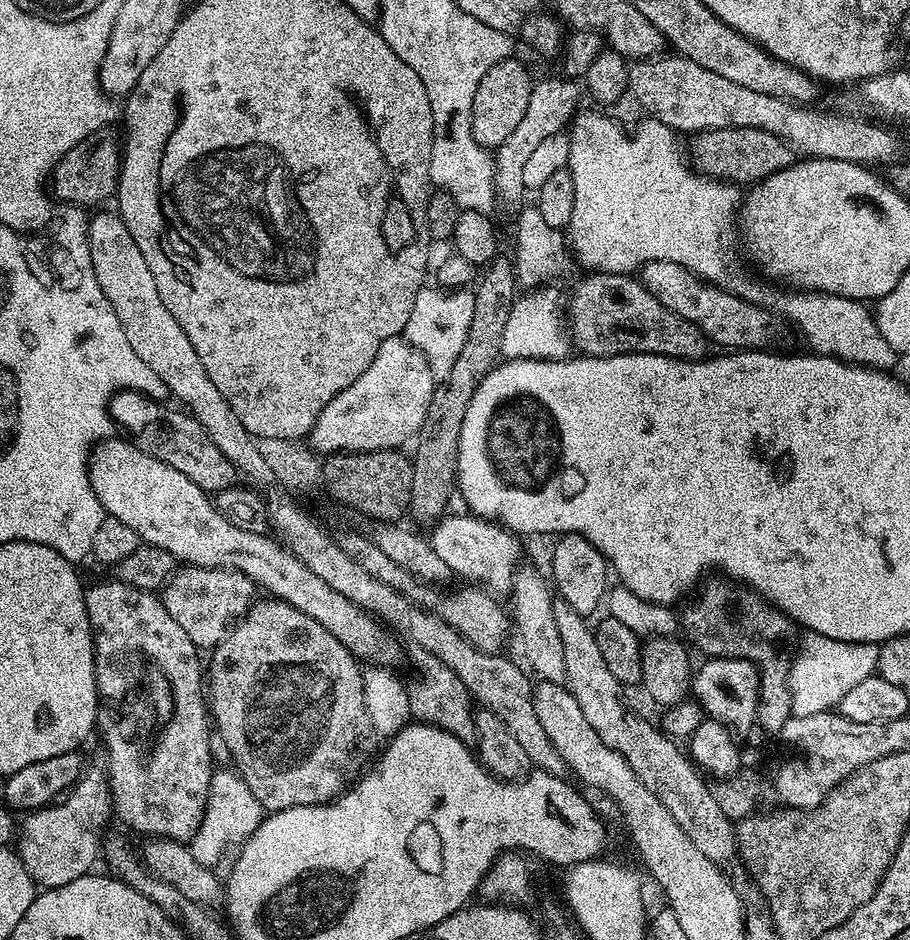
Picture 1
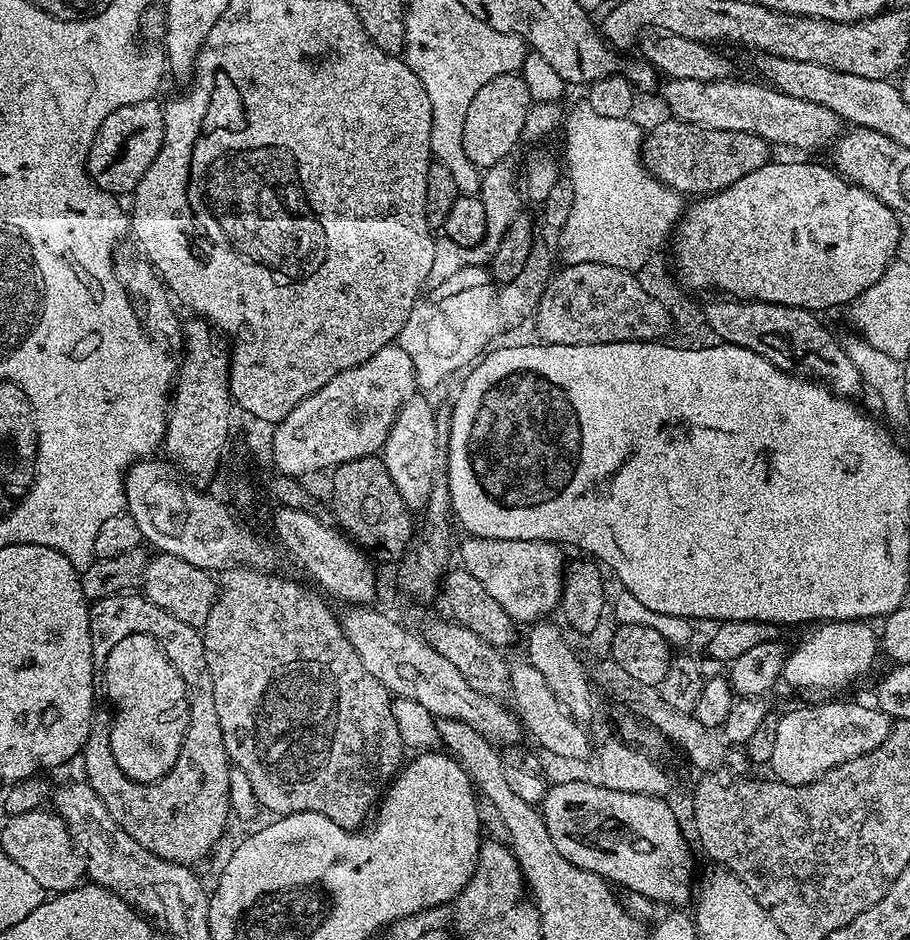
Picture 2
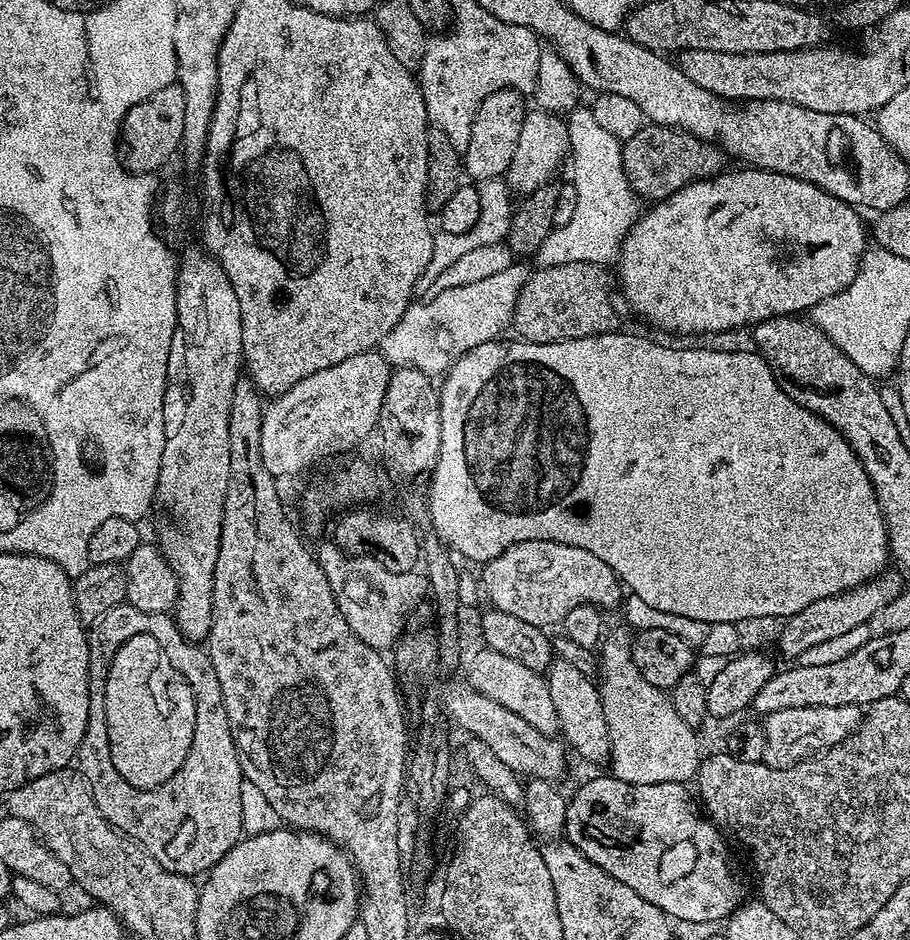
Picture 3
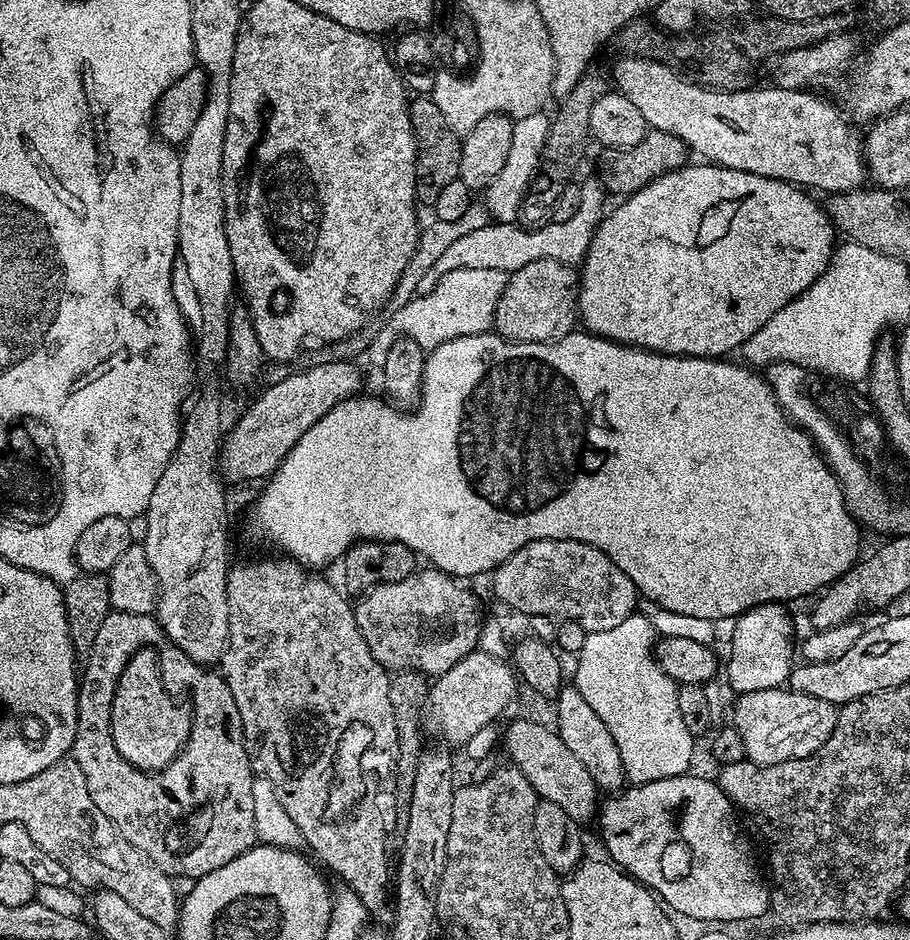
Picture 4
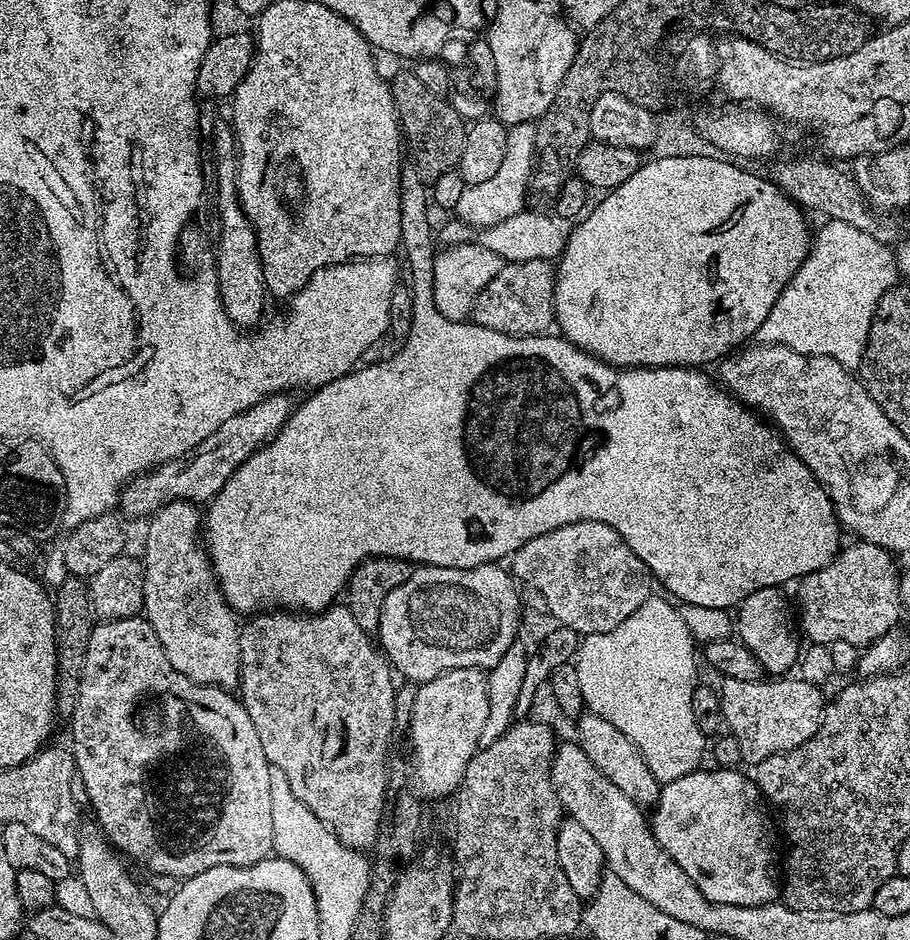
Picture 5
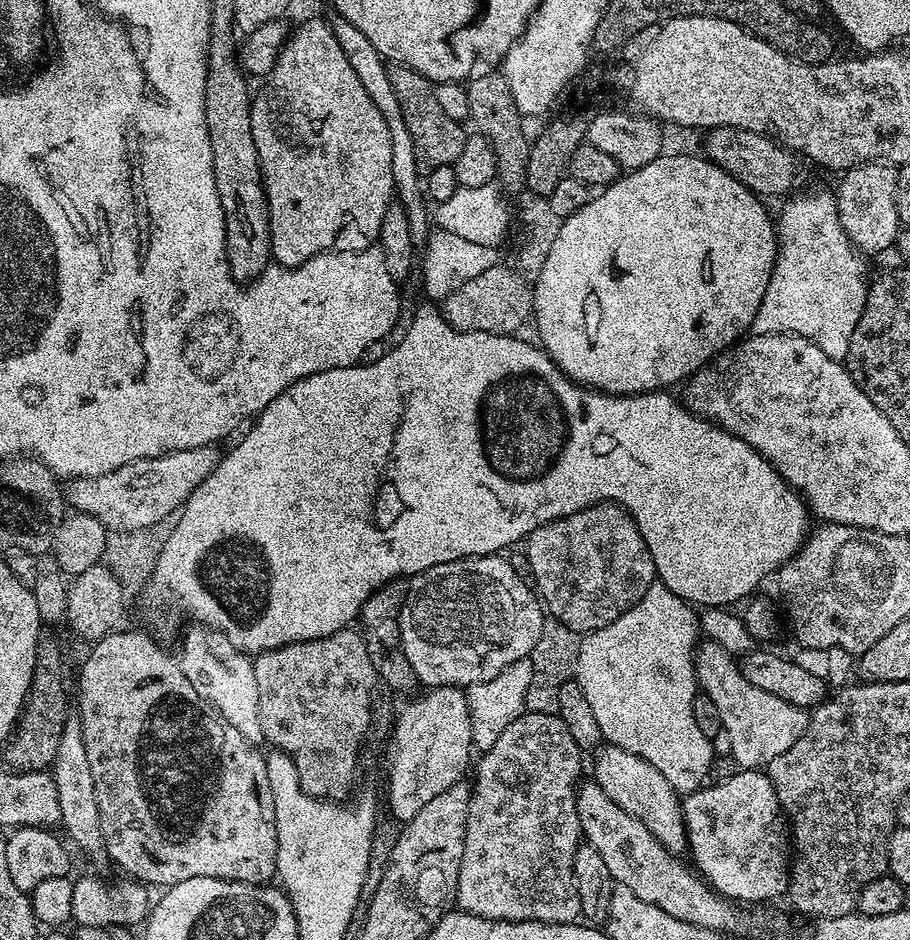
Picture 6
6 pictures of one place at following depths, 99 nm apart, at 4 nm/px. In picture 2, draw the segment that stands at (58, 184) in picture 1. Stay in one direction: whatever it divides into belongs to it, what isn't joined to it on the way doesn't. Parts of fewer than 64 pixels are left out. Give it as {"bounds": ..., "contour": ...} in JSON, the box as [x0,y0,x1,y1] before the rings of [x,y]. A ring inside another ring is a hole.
{"bounds":[88,98,164,198],"contour":[[[153,98],[134,102],[130,106],[118,106],[118,110],[106,114],[102,126],[98,126],[96,137],[88,151],[88,176],[103,192],[109,192],[117,198],[127,197],[136,191],[142,174],[146,174],[150,162],[154,162],[164,137],[164,110],[161,101],[158,101],[159,99]]]}

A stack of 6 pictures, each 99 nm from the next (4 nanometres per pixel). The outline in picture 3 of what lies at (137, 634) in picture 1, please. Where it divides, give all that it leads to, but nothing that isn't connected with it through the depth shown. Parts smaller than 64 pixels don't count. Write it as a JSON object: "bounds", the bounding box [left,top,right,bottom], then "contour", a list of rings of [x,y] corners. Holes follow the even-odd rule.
{"bounds":[75,602,245,878],"contour":[[[125,602],[114,606],[114,610],[106,610],[102,618],[91,625],[88,632],[88,721],[86,734],[82,734],[82,742],[76,751],[75,763],[78,765],[80,775],[88,781],[88,789],[92,792],[100,813],[135,844],[142,845],[166,870],[177,872],[179,876],[196,878],[196,875],[199,877],[201,874],[211,872],[212,867],[231,848],[239,844],[244,836],[240,790],[240,783],[245,780],[244,771],[240,769],[238,762],[230,718],[226,718],[226,706],[222,702],[222,686],[218,686],[218,674],[214,674],[214,666],[208,657],[207,647],[184,637],[178,630],[175,619],[168,612],[143,612],[133,604]],[[136,634],[150,634],[158,640],[167,665],[185,681],[190,682],[196,699],[197,718],[194,722],[194,736],[189,753],[181,768],[168,781],[162,782],[154,789],[136,789],[128,785],[125,778],[122,778],[114,768],[110,758],[110,746],[107,744],[102,685],[112,656],[122,646],[124,640]]]}

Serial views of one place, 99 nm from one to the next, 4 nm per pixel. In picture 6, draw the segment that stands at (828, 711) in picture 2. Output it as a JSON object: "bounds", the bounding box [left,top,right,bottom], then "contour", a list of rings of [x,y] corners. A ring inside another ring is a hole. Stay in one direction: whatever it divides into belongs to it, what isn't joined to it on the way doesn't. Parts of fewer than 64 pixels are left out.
{"bounds":[694,642,810,770],"contour":[[[712,642],[705,643],[705,648],[701,647],[694,656],[694,667],[696,670],[696,682],[706,695],[712,699],[714,707],[720,711],[720,720],[724,723],[724,728],[728,731],[728,740],[732,743],[730,755],[733,760],[737,761],[739,767],[744,770],[756,770],[761,766],[767,766],[771,760],[778,758],[778,754],[786,754],[798,738],[808,728],[810,719],[809,713],[797,706],[778,698],[774,694],[754,686],[744,675],[738,660],[732,657],[733,653],[720,644]]]}

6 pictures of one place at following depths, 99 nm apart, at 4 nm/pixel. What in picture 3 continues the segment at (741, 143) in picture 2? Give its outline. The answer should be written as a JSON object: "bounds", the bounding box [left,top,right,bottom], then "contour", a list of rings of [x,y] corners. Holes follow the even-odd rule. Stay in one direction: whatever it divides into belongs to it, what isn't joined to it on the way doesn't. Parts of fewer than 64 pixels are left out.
{"bounds":[621,122,726,202],"contour":[[[651,122],[645,123],[633,138],[627,140],[621,152],[624,176],[632,191],[637,197],[646,196],[652,202],[676,193],[682,186],[692,184],[695,180],[711,179],[719,175],[726,161],[724,153],[715,144],[678,128]]]}

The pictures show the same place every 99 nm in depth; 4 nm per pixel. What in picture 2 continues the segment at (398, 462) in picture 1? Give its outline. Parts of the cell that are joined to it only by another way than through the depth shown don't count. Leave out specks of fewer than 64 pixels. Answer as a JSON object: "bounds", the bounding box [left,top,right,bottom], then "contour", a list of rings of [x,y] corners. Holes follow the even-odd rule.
{"bounds":[331,455,413,562],"contour":[[[379,455],[363,456],[340,464],[331,473],[332,512],[339,531],[369,557],[396,562],[411,542],[413,511],[410,511]]]}

